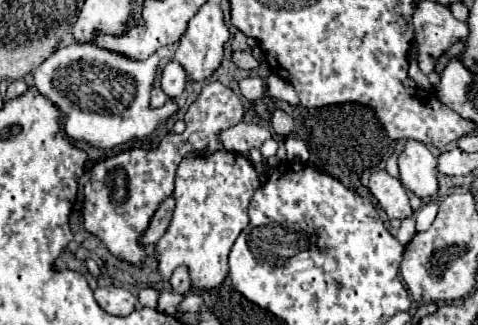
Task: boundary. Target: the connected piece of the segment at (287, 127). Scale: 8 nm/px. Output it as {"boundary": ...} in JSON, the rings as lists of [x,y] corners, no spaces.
{"boundary":[[[275,110],[273,112],[273,118],[271,118],[271,124],[275,128],[275,134],[287,138],[289,134],[295,132],[295,122],[293,122],[293,116],[289,116],[287,112],[283,110]]]}

